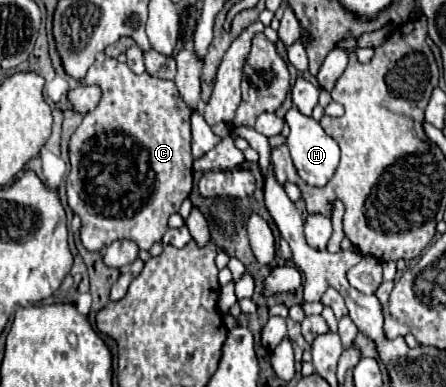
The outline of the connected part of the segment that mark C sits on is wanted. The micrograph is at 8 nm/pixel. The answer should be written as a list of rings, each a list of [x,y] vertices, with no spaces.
[[[100,59],[96,61],[90,69],[88,69],[88,75],[84,79],[88,85],[98,85],[100,91],[102,91],[102,99],[98,103],[98,107],[90,113],[84,115],[84,121],[80,123],[80,127],[76,129],[76,133],[72,135],[70,139],[70,147],[68,147],[68,155],[70,155],[70,175],[68,175],[68,181],[66,181],[66,193],[68,193],[68,205],[70,209],[80,217],[82,221],[82,227],[80,227],[80,239],[82,239],[82,245],[88,249],[88,251],[102,251],[106,249],[112,241],[116,239],[130,239],[134,241],[140,249],[150,249],[154,243],[160,243],[164,233],[168,231],[168,217],[172,213],[178,213],[180,211],[180,205],[184,199],[188,199],[190,191],[192,191],[192,155],[190,155],[190,125],[188,125],[188,117],[190,117],[190,109],[188,105],[184,105],[184,99],[180,97],[174,81],[164,81],[164,79],[156,79],[148,73],[142,73],[142,75],[136,75],[128,69],[126,63],[120,63],[116,59]]]

